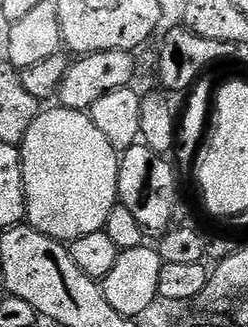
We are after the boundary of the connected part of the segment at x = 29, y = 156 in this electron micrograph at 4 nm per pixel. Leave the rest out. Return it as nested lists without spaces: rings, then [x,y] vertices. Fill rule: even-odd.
[[[55,105],[54,110],[43,109],[32,120],[32,128],[24,136],[20,147],[22,155],[22,175],[26,193],[25,221],[44,236],[55,238],[57,242],[69,244],[80,236],[92,236],[92,232],[105,230],[108,212],[119,205],[118,164],[119,151],[108,144],[100,128],[92,124],[89,113],[80,110],[66,110]]]

